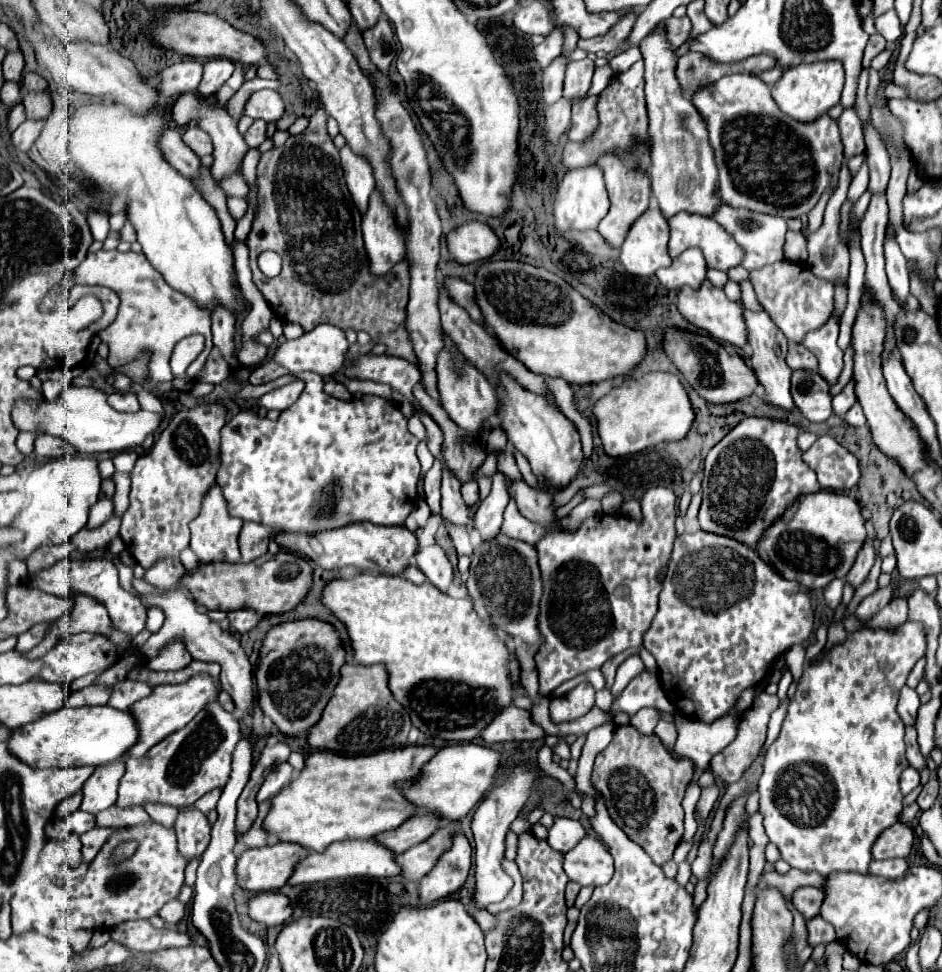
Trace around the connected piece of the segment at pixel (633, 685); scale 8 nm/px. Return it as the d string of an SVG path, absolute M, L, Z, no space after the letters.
M643 672L641 676L633 678L629 682L629 686L619 694L615 696L613 700L613 706L611 710L607 712L609 716L617 716L619 712L627 712L627 714L635 714L637 710L645 708L645 706L655 706L657 710L663 710L663 712L675 712L675 706L673 702L667 698L667 694L661 690L659 686L659 680L649 674L649 672Z

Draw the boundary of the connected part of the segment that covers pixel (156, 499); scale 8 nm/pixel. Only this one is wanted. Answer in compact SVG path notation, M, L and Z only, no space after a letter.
M199 404L191 410L177 412L159 434L153 448L147 454L143 454L131 470L131 504L123 516L119 536L125 542L131 556L137 560L137 564L141 564L145 570L153 568L163 558L177 558L181 550L189 546L189 522L195 520L195 516L201 510L203 496L215 484L225 414L227 412L221 404Z

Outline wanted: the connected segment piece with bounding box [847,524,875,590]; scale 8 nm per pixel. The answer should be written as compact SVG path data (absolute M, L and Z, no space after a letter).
M869 524L867 542L865 542L865 546L861 548L861 552L859 552L859 556L857 556L857 560L855 560L853 568L851 568L851 572L847 574L847 584L853 586L855 590L867 580L869 570L871 570L873 560L875 560L875 550L873 550L873 542L871 542L871 538L873 538L873 528L871 528L871 524Z

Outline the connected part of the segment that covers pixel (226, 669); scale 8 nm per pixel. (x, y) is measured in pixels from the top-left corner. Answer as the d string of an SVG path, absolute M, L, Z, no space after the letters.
M167 590L159 596L141 596L141 602L145 606L159 606L165 612L163 628L145 642L145 646L141 648L143 654L147 658L151 658L151 656L155 656L155 652L163 644L167 644L167 640L171 640L175 636L181 636L187 644L187 650L191 652L191 656L195 660L215 660L215 662L221 664L221 676L219 676L221 688L231 696L235 708L241 710L241 714L245 718L251 718L253 716L253 706L255 706L255 690L253 690L253 682L251 682L253 680L253 668L251 668L251 662L249 662L247 654L243 652L239 640L233 638L231 634L223 632L217 622L211 622L205 614L201 614L195 608L195 602L181 590Z

